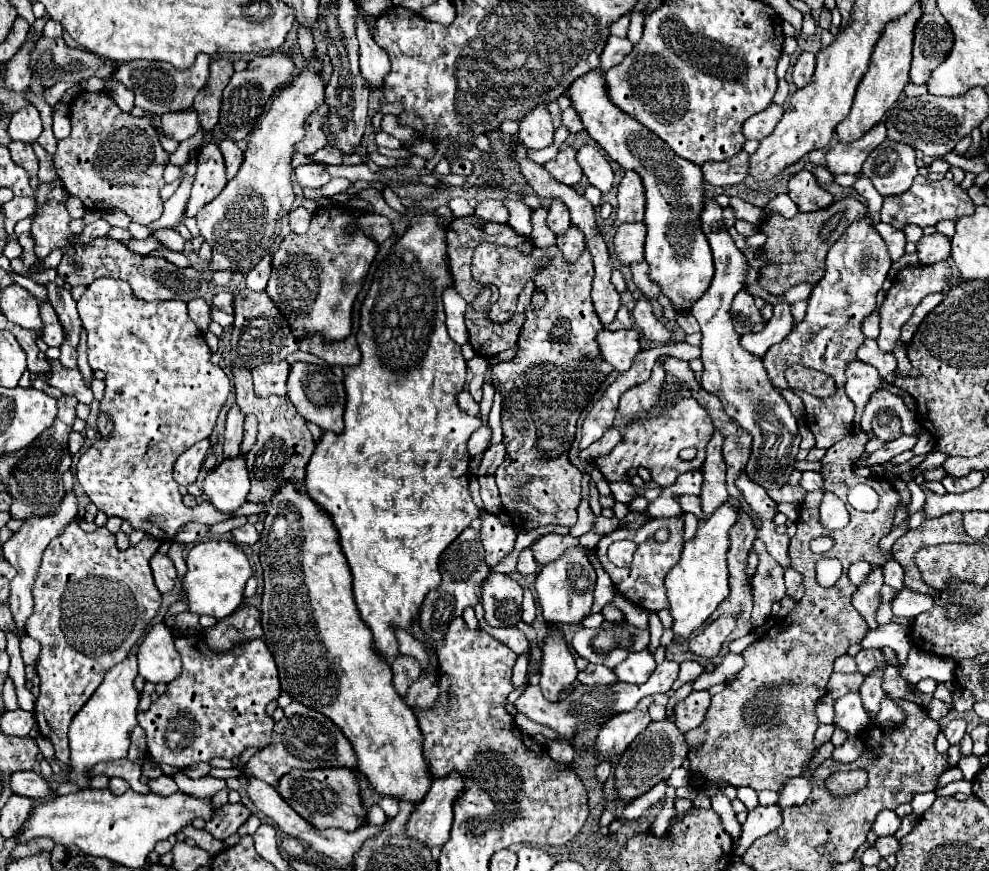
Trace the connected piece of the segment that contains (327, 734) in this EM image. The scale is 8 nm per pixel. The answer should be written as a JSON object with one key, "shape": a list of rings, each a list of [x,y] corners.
{"shape":[[[293,702],[285,708],[283,720],[275,724],[275,734],[271,746],[267,750],[259,750],[253,754],[245,766],[245,776],[253,776],[257,780],[263,780],[267,784],[277,786],[277,780],[287,774],[287,770],[293,768],[303,768],[303,770],[313,770],[313,768],[355,768],[355,752],[349,740],[345,740],[343,732],[321,712],[315,712],[299,702]]]}

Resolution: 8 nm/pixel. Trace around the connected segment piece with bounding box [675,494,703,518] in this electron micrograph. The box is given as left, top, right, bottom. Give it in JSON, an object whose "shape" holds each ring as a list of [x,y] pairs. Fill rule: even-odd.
{"shape":[[[679,494],[679,496],[675,496],[675,500],[679,502],[679,506],[681,506],[681,510],[691,510],[697,518],[703,518],[703,514],[701,514],[701,502],[699,502],[699,498],[695,498],[695,496],[689,496],[689,494]]]}

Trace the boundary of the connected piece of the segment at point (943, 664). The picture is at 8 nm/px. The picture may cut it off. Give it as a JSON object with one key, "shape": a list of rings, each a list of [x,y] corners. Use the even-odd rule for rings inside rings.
{"shape":[[[911,648],[907,662],[897,664],[897,670],[909,684],[917,684],[923,678],[935,678],[939,682],[947,682],[947,680],[953,680],[955,666],[957,662],[953,658],[941,658],[941,656]]]}

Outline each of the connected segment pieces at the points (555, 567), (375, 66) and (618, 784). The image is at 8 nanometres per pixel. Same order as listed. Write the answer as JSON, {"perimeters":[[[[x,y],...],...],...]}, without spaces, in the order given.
{"perimeters":[[[[575,546],[569,554],[563,554],[563,558],[557,558],[555,562],[541,568],[537,574],[535,590],[539,598],[539,606],[543,610],[543,618],[553,624],[569,624],[577,626],[591,614],[593,606],[593,592],[595,592],[595,570],[589,564],[585,556],[583,546]]],[[[357,8],[357,30],[355,36],[359,40],[359,64],[361,64],[361,74],[363,78],[367,78],[367,82],[371,86],[381,86],[383,78],[389,74],[391,64],[389,64],[389,56],[387,52],[373,40],[367,20],[361,14],[361,10]]],[[[673,720],[651,722],[623,752],[615,766],[615,790],[621,800],[635,800],[641,794],[649,792],[655,784],[665,782],[675,768],[683,764],[687,756],[687,742]]]]}

